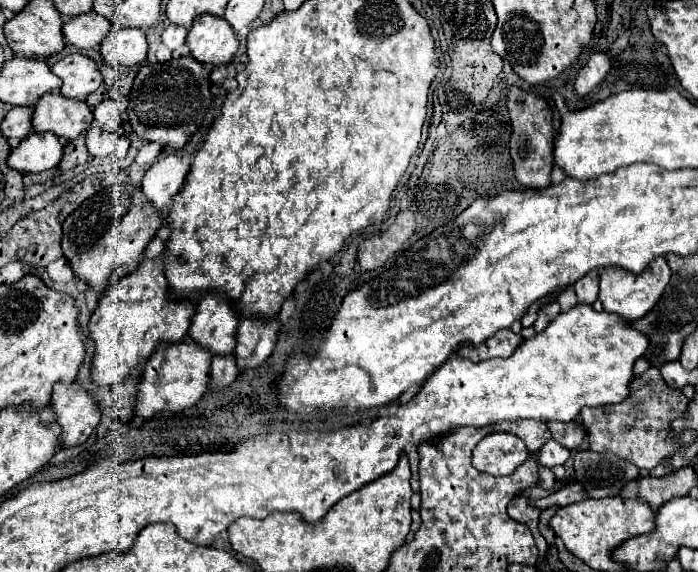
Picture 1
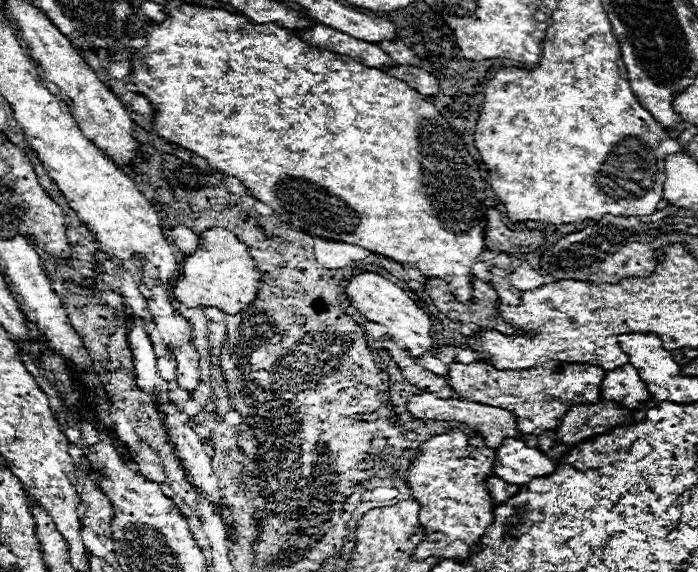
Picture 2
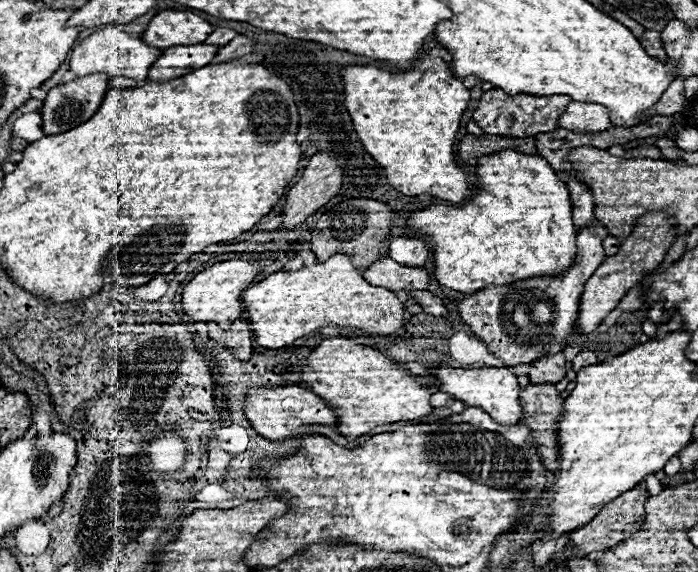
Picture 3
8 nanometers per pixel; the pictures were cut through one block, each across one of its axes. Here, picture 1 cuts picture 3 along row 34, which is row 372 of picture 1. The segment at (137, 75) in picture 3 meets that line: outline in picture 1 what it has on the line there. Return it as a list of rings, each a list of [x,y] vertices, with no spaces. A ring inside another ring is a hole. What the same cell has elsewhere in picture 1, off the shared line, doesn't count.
[[[144,258],[140,266],[122,280],[115,271],[109,283],[88,322],[90,338],[94,340],[96,348],[90,366],[90,378],[98,386],[122,384],[158,350],[160,344],[170,346],[182,342],[194,316],[192,302],[168,302],[168,282],[164,270],[154,268],[154,260]]]

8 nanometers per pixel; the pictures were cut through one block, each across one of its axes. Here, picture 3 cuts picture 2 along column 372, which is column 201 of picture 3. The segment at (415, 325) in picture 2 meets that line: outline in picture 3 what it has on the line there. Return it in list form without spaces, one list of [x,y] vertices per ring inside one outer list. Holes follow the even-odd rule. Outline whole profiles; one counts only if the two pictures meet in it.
[[[236,258],[236,260],[214,264],[204,272],[196,274],[196,278],[188,282],[182,292],[182,310],[188,316],[188,322],[216,322],[222,330],[228,330],[230,324],[244,314],[244,306],[240,300],[242,290],[252,284],[258,272],[260,272],[258,262]]]

